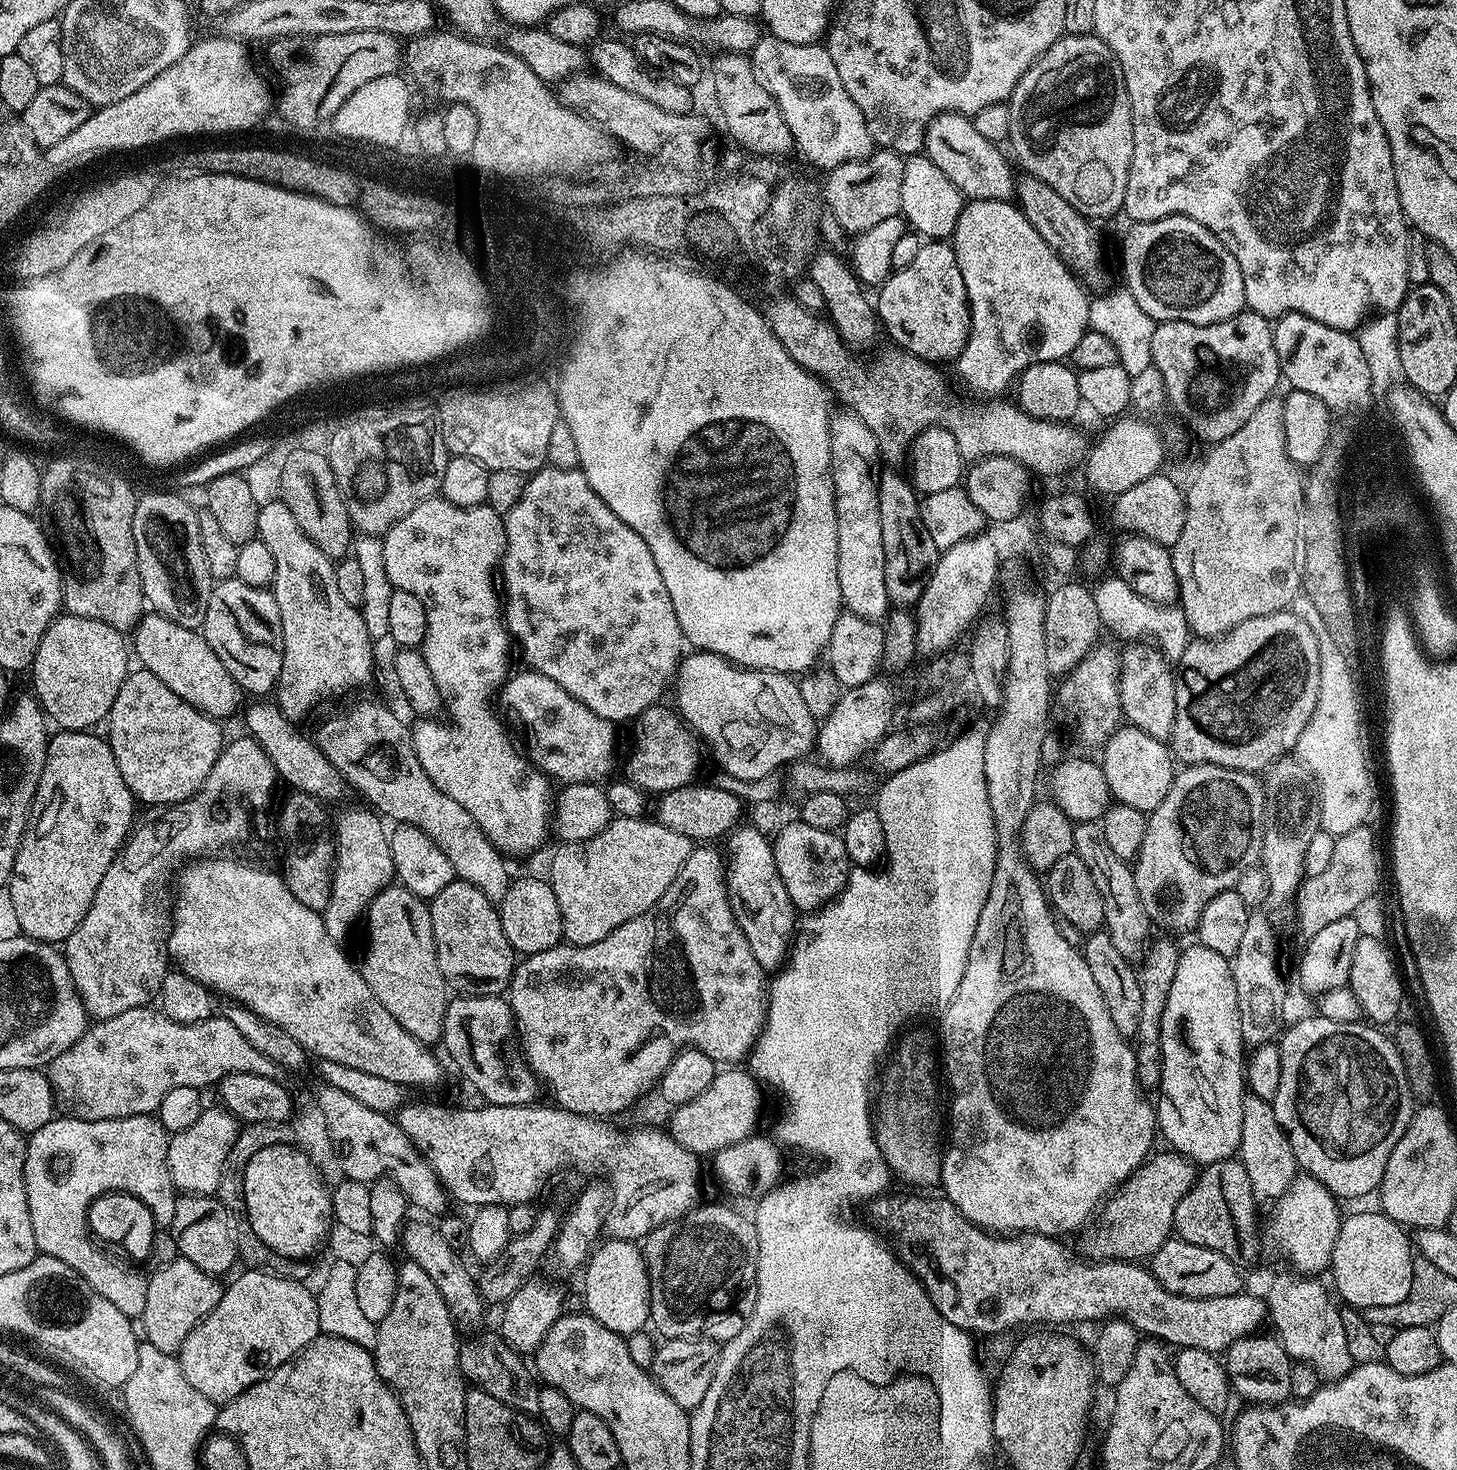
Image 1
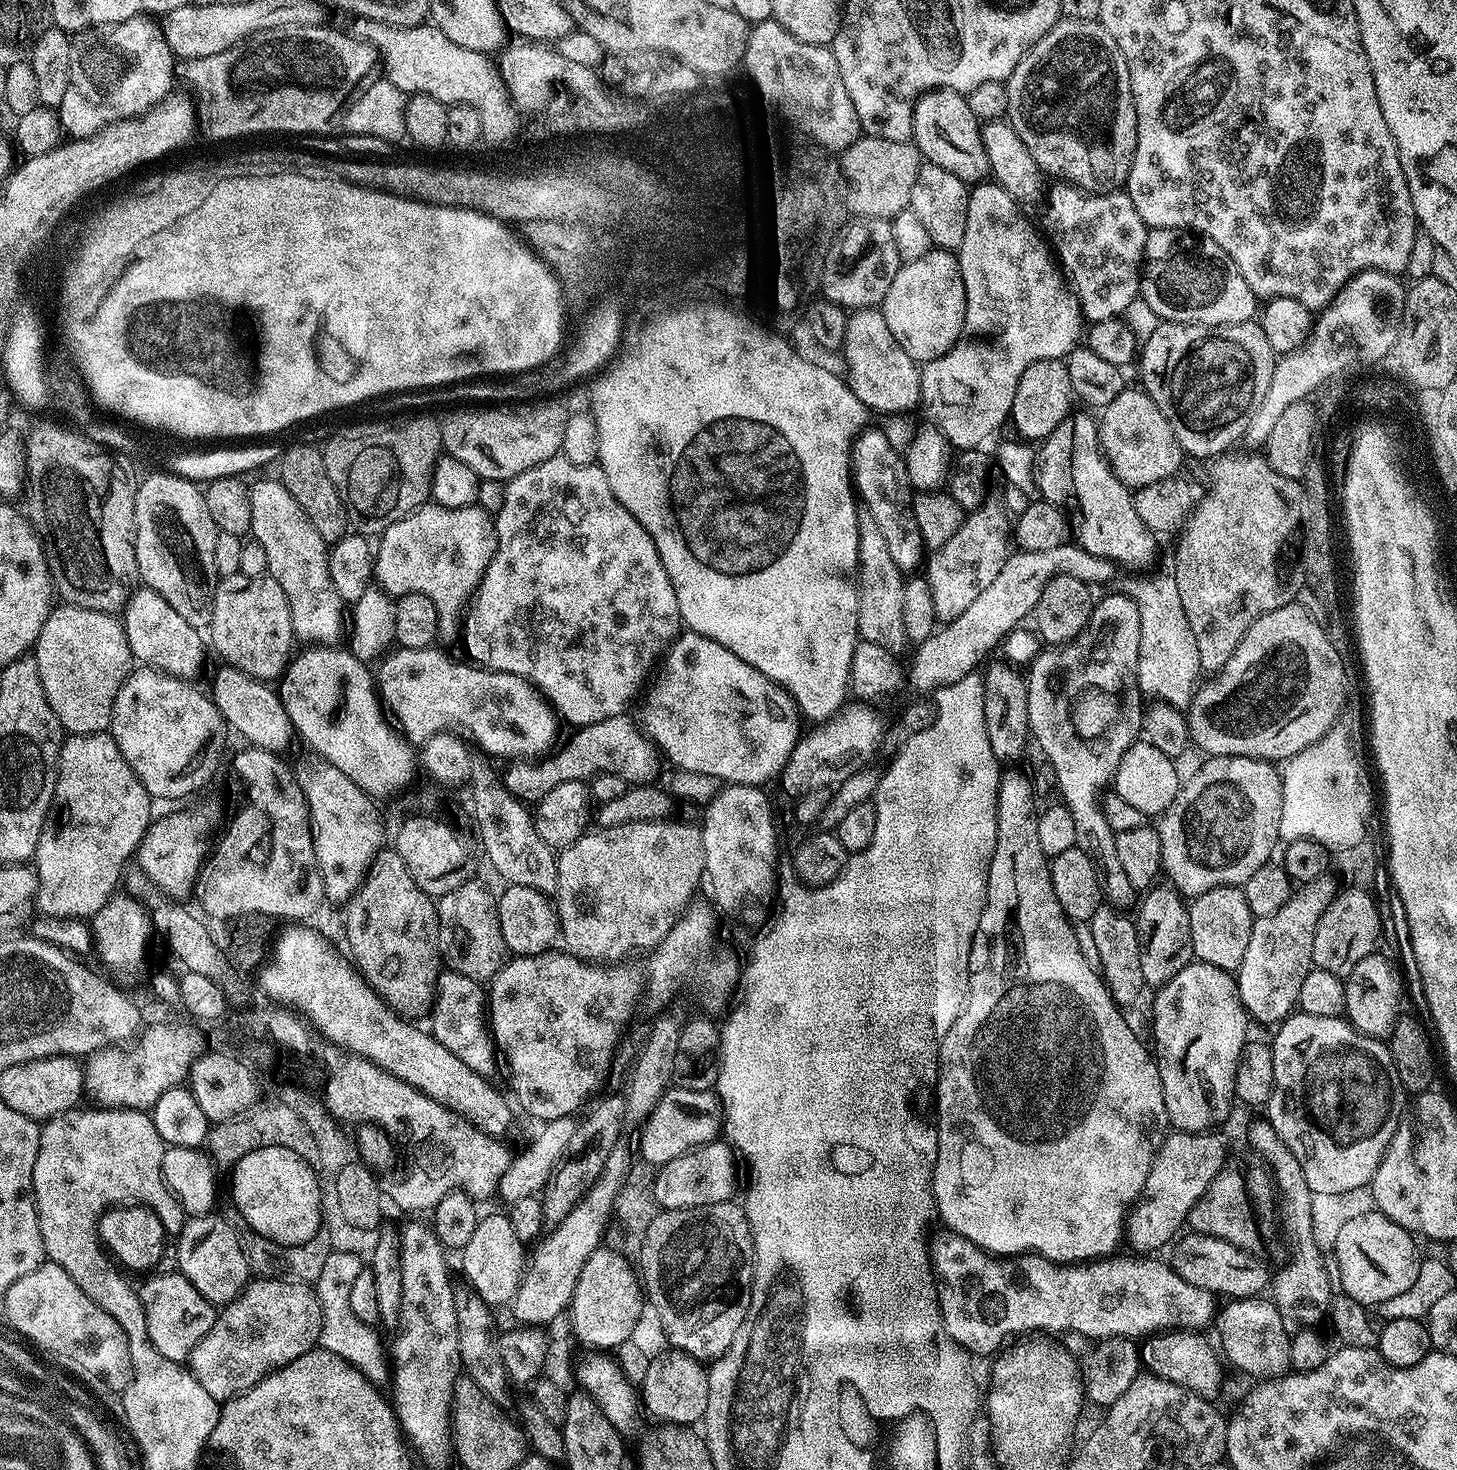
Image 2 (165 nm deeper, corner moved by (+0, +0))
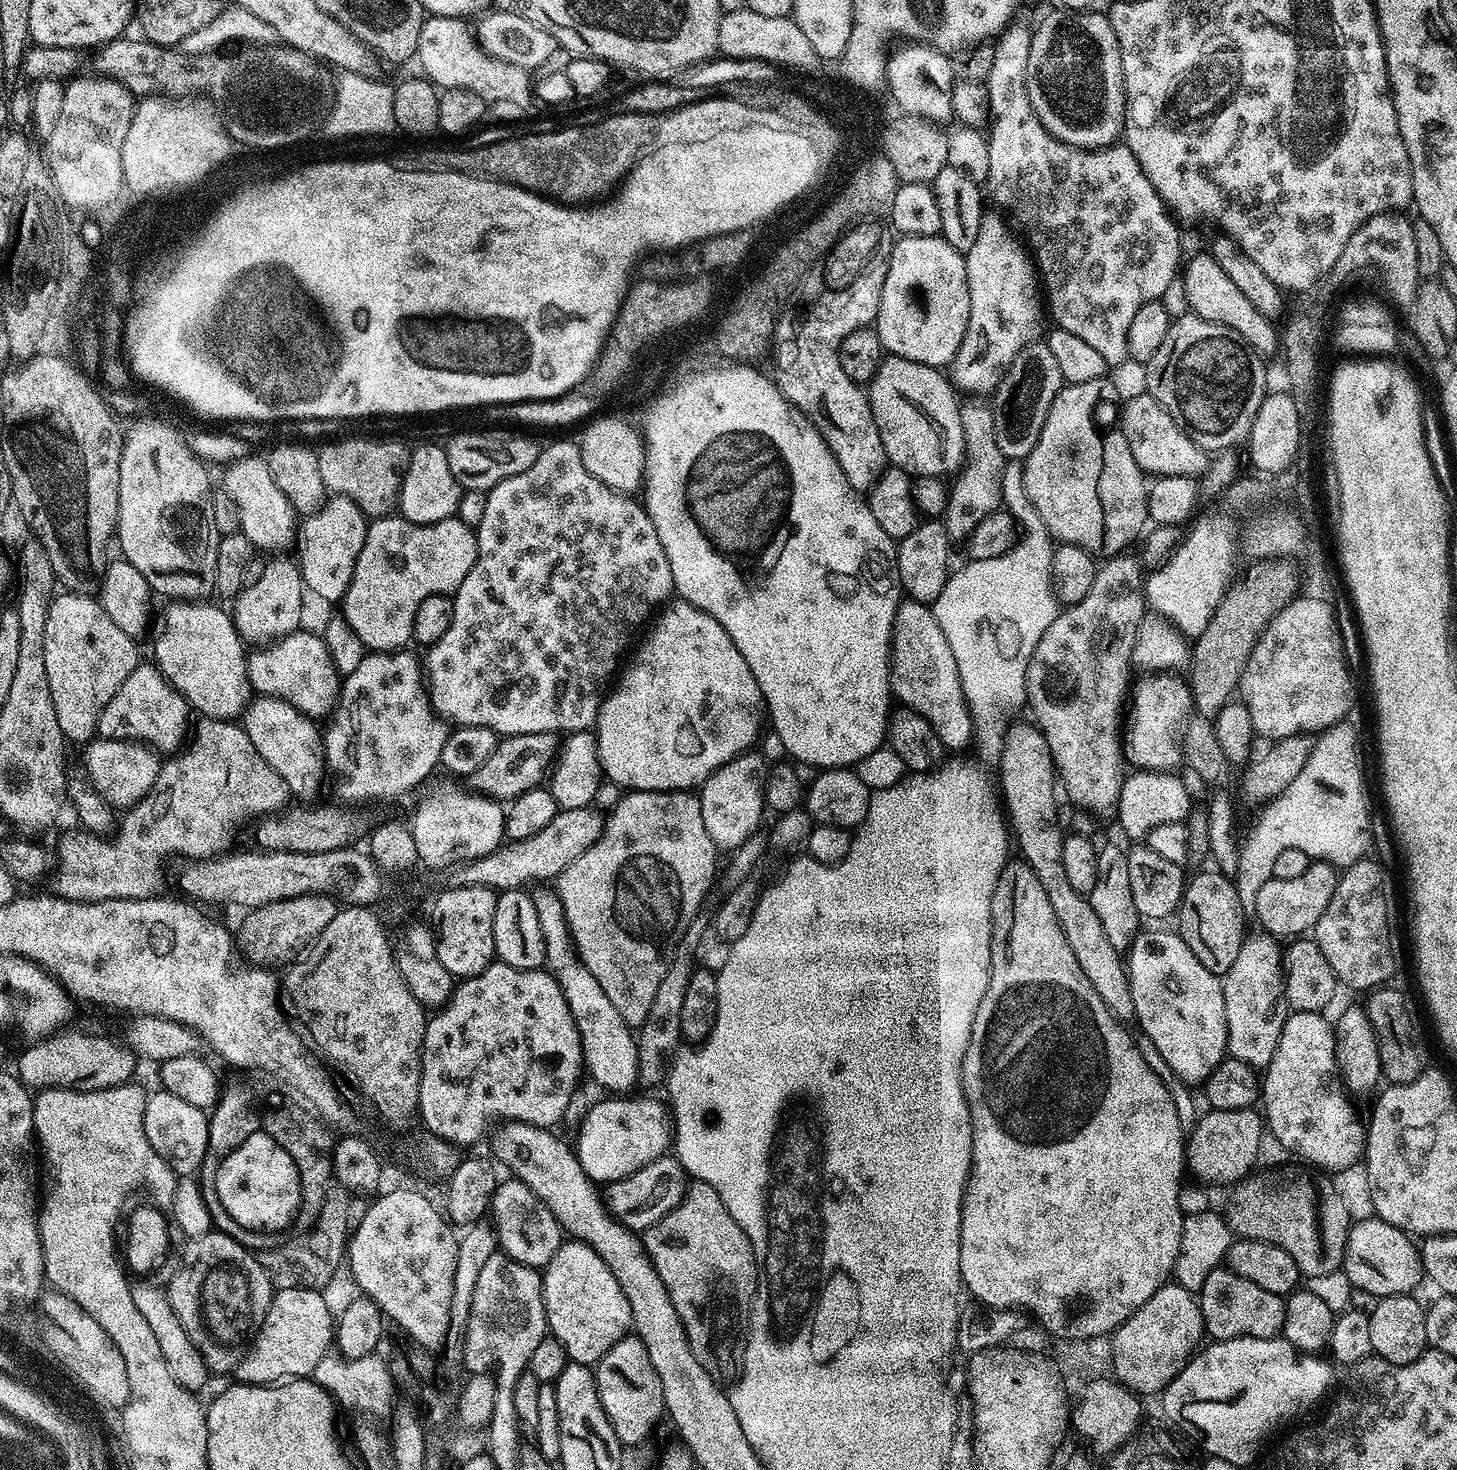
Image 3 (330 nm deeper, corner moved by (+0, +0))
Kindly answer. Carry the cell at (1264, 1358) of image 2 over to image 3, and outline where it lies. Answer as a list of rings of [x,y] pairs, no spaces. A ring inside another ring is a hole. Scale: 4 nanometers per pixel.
[[[1217,1266],[1207,1275],[1198,1293],[1200,1313],[1204,1319],[1204,1331],[1213,1341],[1233,1340],[1249,1336],[1250,1338],[1276,1338],[1284,1330],[1285,1297],[1270,1294],[1270,1290],[1262,1290],[1262,1286],[1254,1286],[1250,1278],[1242,1278],[1234,1274],[1227,1266]]]

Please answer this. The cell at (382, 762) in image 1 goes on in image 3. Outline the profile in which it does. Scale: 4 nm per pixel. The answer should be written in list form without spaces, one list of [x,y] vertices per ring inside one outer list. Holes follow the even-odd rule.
[[[297,630],[247,653],[248,681],[253,693],[290,702],[302,714],[331,717],[340,699],[342,673],[334,666],[323,635]]]

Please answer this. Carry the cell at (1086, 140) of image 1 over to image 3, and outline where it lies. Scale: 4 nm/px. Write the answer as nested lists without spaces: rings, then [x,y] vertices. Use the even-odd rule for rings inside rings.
[[[1063,10],[1049,11],[1049,16],[1041,22],[1032,32],[1030,42],[1030,56],[1026,58],[1026,94],[1030,106],[1038,122],[1048,131],[1054,139],[1069,144],[1072,148],[1085,148],[1099,150],[1111,148],[1121,139],[1124,130],[1124,71],[1122,70],[1122,54],[1118,46],[1118,38],[1114,38],[1114,30],[1110,26],[1107,15],[1103,12],[1065,12]]]

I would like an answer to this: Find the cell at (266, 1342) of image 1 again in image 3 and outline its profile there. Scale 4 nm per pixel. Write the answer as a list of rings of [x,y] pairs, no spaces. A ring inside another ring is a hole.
[[[281,1288],[273,1295],[266,1318],[251,1340],[234,1369],[239,1383],[271,1386],[285,1378],[308,1378],[333,1347],[334,1318],[320,1290]]]

